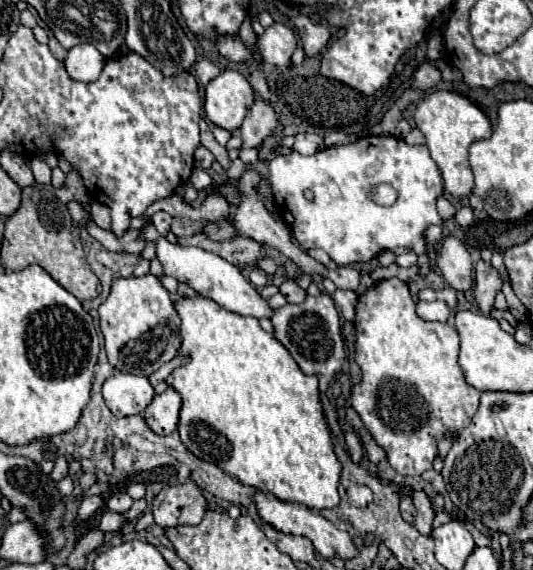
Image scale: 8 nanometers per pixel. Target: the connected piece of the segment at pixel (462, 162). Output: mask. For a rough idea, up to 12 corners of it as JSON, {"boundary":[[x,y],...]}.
{"boundary":[[431,91],[415,123],[445,191],[473,189],[469,147],[493,135],[487,115],[457,91]]}

